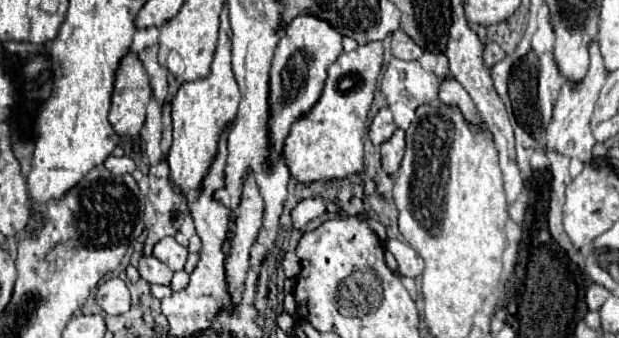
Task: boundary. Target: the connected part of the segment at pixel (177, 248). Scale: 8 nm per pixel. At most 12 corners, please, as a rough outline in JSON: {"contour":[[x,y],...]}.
{"contour":[[174,237],[154,247],[154,257],[172,271],[182,271],[188,251]]}

